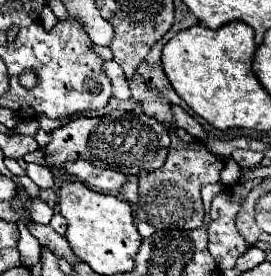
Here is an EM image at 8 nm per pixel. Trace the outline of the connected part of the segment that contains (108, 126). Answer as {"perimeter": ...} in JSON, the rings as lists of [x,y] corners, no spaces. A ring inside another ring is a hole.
{"perimeter":[[[113,110],[99,118],[75,116],[65,126],[49,132],[51,142],[43,146],[45,164],[57,176],[65,176],[65,162],[79,158],[97,168],[119,170],[127,176],[139,176],[141,172],[153,172],[165,164],[169,152],[169,130],[147,114],[133,114],[125,110]]]}

